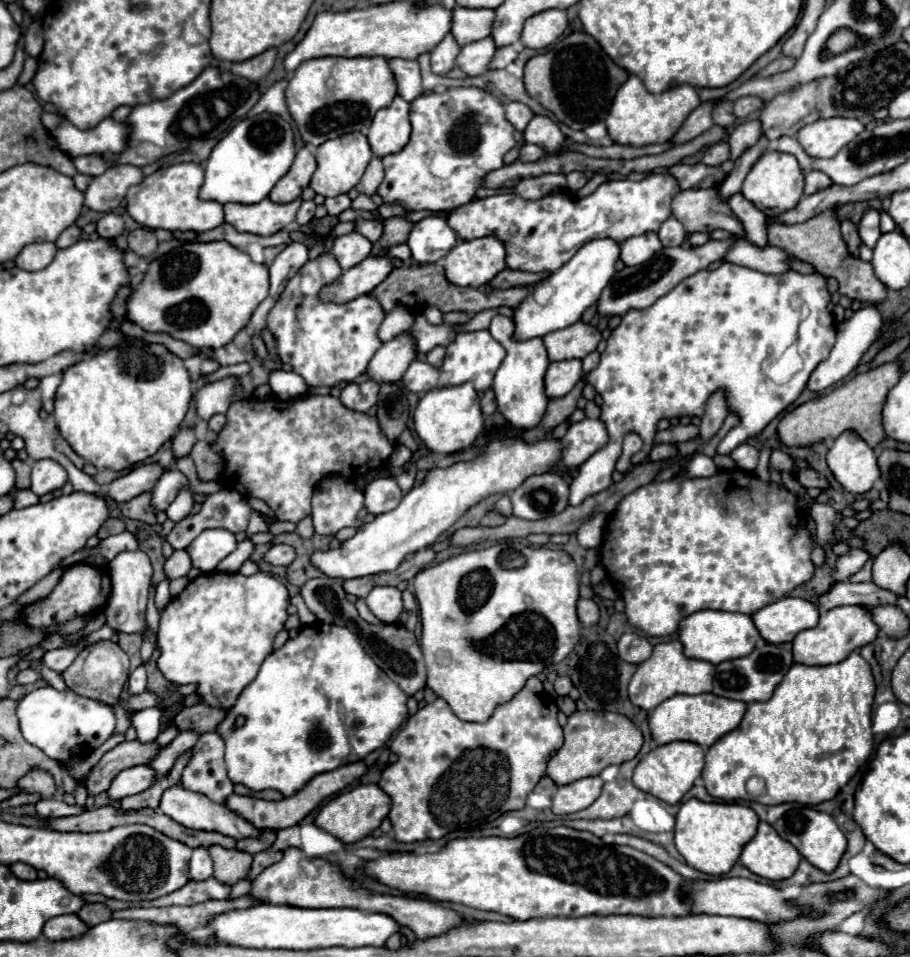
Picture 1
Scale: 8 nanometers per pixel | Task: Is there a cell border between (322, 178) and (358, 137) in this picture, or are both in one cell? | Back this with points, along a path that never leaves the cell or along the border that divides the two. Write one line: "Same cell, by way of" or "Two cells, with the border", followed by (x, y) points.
Same cell, by way of (341, 162)

